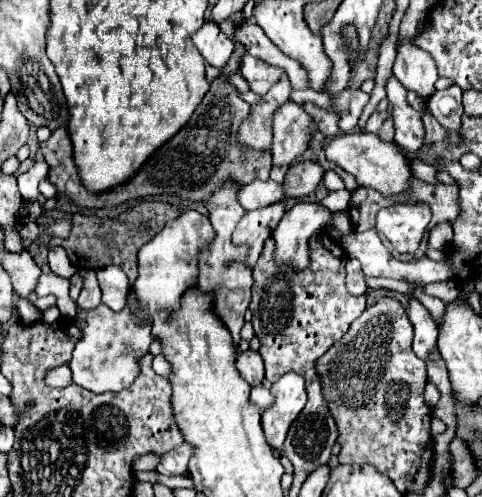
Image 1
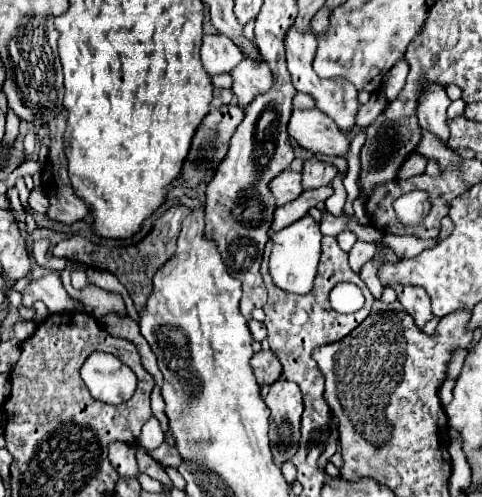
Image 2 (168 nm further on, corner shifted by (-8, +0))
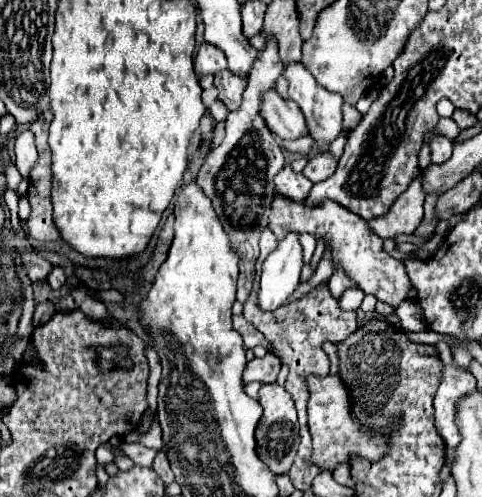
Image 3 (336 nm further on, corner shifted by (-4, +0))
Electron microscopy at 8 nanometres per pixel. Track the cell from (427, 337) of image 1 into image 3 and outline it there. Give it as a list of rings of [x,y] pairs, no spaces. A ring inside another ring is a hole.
[[[276,195],[272,203],[272,215],[268,227],[278,239],[282,239],[288,231],[300,231],[300,233],[306,231],[312,233],[314,237],[324,237],[324,241],[330,243],[334,265],[342,263],[346,275],[354,279],[360,289],[376,295],[380,301],[386,301],[394,309],[398,309],[398,305],[408,299],[408,289],[412,289],[412,283],[406,275],[402,261],[390,257],[382,247],[382,239],[372,233],[366,221],[362,217],[356,217],[352,211],[344,209],[342,205],[326,201],[318,207],[306,207],[302,203],[292,203],[282,195]]]

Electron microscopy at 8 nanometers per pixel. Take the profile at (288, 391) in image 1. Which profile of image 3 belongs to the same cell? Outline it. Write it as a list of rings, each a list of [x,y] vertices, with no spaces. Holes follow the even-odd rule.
[[[276,383],[262,385],[260,389],[260,405],[264,407],[264,415],[258,423],[256,429],[256,441],[258,441],[258,455],[260,459],[272,469],[272,473],[288,473],[292,467],[292,461],[298,451],[300,435],[298,435],[298,417],[296,417],[296,407],[292,401],[292,395]]]

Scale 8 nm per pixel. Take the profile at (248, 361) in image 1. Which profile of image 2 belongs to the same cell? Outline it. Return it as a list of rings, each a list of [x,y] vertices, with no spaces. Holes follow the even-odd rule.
[[[272,351],[256,353],[252,357],[250,365],[254,369],[254,377],[256,377],[258,385],[272,385],[282,373],[282,365],[280,365],[278,357]]]

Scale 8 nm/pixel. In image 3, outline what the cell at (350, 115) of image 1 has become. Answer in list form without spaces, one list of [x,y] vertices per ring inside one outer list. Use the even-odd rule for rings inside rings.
[[[296,61],[292,65],[286,65],[282,75],[290,85],[290,91],[288,91],[290,99],[298,103],[298,107],[302,109],[302,113],[308,121],[308,129],[310,129],[314,141],[316,143],[332,143],[342,133],[342,105],[344,105],[344,99],[338,93],[332,93],[332,91],[316,85],[314,77],[304,69],[304,65],[300,61]]]

